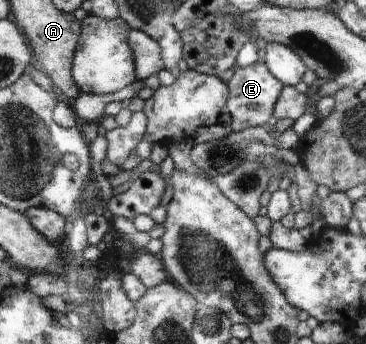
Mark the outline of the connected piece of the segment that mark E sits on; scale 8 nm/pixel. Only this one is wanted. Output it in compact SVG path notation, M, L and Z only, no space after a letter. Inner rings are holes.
M262 60L244 68L234 66L233 69L234 74L227 82L228 87L231 87L231 97L227 101L227 113L232 122L238 121L238 123L248 123L248 125L266 123L270 119L272 107L276 101L279 101L285 85L282 85L282 82L272 75L271 70Z

